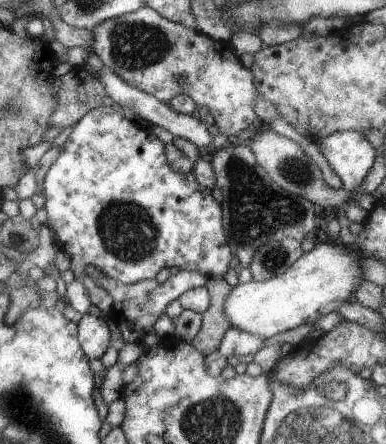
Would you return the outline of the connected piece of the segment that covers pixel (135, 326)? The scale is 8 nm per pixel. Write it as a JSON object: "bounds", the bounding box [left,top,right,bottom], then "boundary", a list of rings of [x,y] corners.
{"bounds":[85,267,208,345],"boundary":[[[85,267],[87,275],[93,278],[97,285],[100,285],[106,292],[110,293],[113,298],[111,304],[110,317],[117,324],[118,330],[121,332],[122,340],[126,345],[133,345],[140,340],[142,334],[146,334],[158,316],[164,312],[164,308],[169,302],[177,299],[183,292],[196,287],[204,287],[208,278],[194,271],[178,271],[177,274],[169,276],[163,283],[159,284],[154,279],[144,279],[133,282],[129,285],[116,283],[115,280],[108,279],[98,272],[96,267]]]}

